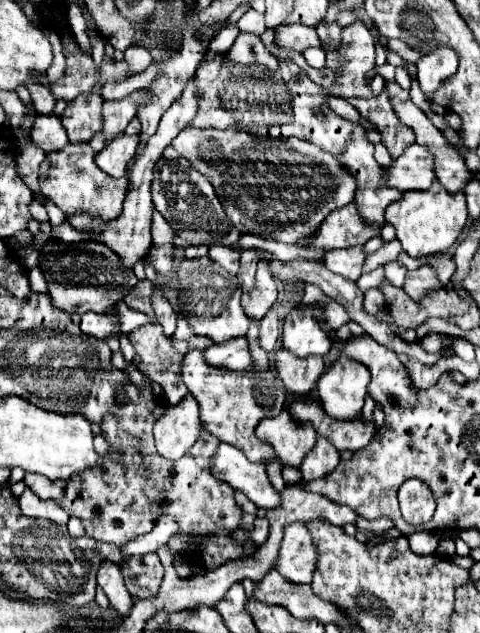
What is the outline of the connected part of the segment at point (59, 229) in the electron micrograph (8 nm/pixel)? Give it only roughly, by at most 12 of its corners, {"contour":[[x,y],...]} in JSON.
{"contour":[[68,220],[60,226],[52,226],[52,236],[62,242],[76,244],[86,240],[78,234]]}

